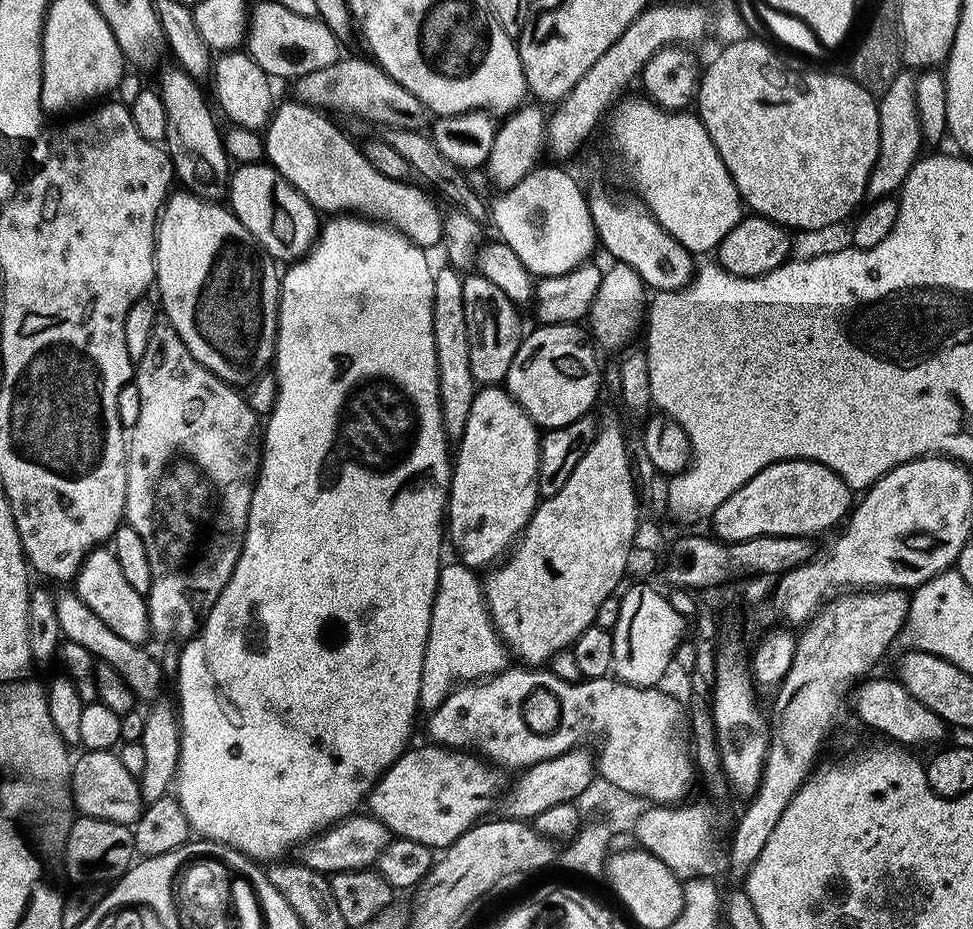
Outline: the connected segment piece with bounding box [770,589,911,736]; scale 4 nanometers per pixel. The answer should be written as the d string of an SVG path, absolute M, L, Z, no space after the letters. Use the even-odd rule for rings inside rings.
M877 589L877 590L850 590L831 600L827 601L823 607L821 607L808 622L807 626L799 633L796 641L796 654L793 657L793 662L791 668L788 670L784 679L780 682L777 687L777 694L774 698L774 704L772 706L773 716L770 720L772 732L780 736L780 728L784 728L784 716L788 716L788 708L792 708L792 700L796 700L796 692L800 692L800 684L796 684L796 680L833 680L834 682L842 682L847 685L850 684L854 678L857 680L867 677L871 672L869 672L878 662L878 660L887 652L890 644L895 640L896 636L903 631L905 624L907 623L909 606L911 604L911 599L909 595L903 589Z

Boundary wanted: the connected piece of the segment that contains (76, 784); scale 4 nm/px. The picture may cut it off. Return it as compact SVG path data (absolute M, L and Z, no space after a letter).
M94 749L92 751L81 751L81 756L75 757L72 765L72 803L75 811L81 816L90 818L106 818L106 822L118 822L129 826L135 825L136 819L144 811L146 805L140 797L140 782L137 777L122 766L119 755L115 751L106 749Z

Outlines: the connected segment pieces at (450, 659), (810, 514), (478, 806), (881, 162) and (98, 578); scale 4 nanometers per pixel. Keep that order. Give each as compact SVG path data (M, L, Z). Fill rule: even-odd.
M459 562L445 563L440 570L435 604L431 608L430 630L422 660L422 677L419 683L419 702L423 711L431 712L442 704L456 685L476 682L505 671L510 664L507 649L492 624L484 602L483 585L477 573Z
M808 459L780 460L764 467L715 508L710 517L713 535L724 543L764 536L817 537L849 515L854 494L844 479L824 463Z
M428 742L425 748L409 747L384 771L368 794L366 808L371 816L388 827L393 837L412 839L424 843L430 849L443 850L491 813L488 811L495 806L496 799L504 788L503 775L505 773L499 767L467 750Z
M901 70L878 96L878 158L867 179L864 191L865 205L880 201L882 197L897 193L907 183L910 170L922 155L926 141L922 134L922 122L918 122L918 102L914 102L917 77L911 71Z
M111 547L95 548L84 559L84 564L80 567L80 573L76 575L74 581L74 591L76 595L82 598L82 602L86 602L86 606L90 606L90 610L94 610L94 614L98 614L98 618L102 618L102 622L106 622L106 626L110 626L110 630L114 630L114 634L118 634L118 638L126 638L126 642L134 642L139 645L145 643L144 639L149 639L147 599L140 596L138 590L134 590L134 586L130 586L130 582L126 582L122 569L118 566L118 558L113 554Z

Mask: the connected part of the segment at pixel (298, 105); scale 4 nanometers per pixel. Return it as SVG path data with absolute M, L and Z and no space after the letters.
M291 102L292 104L284 104L275 109L272 114L271 120L268 121L268 126L266 131L263 133L263 141L264 141L264 152L266 155L267 163L271 164L273 168L278 170L278 174L282 174L282 178L286 178L286 182L290 182L291 184L298 189L298 191L306 197L307 200L310 201L313 208L316 209L317 213L320 214L363 214L365 217L371 218L376 222L387 222L392 225L393 228L397 228L403 236L408 236L413 240L419 248L423 248L425 250L432 250L432 247L439 245L443 238L443 224L445 213L440 210L439 206L435 204L434 201L431 200L430 197L427 196L426 193L423 192L425 189L423 187L415 188L412 184L407 184L404 180L395 180L392 176L387 176L384 172L379 172L378 169L375 168L374 165L371 164L370 161L367 160L366 157L360 153L360 148L355 144L354 141L351 140L350 137L347 136L346 133L343 132L342 129L339 128L338 125L335 124L332 120L327 120L325 113L323 111L317 110L311 104L305 104L303 102Z

